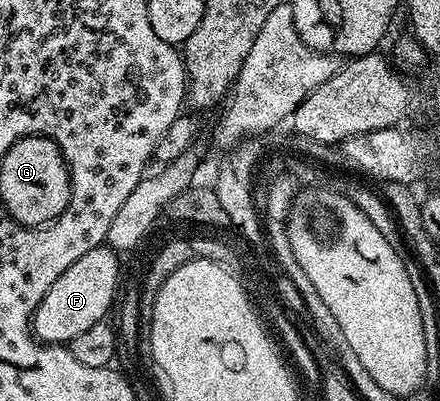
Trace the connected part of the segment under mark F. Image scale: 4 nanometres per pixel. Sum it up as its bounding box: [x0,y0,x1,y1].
[32,247,120,345]

